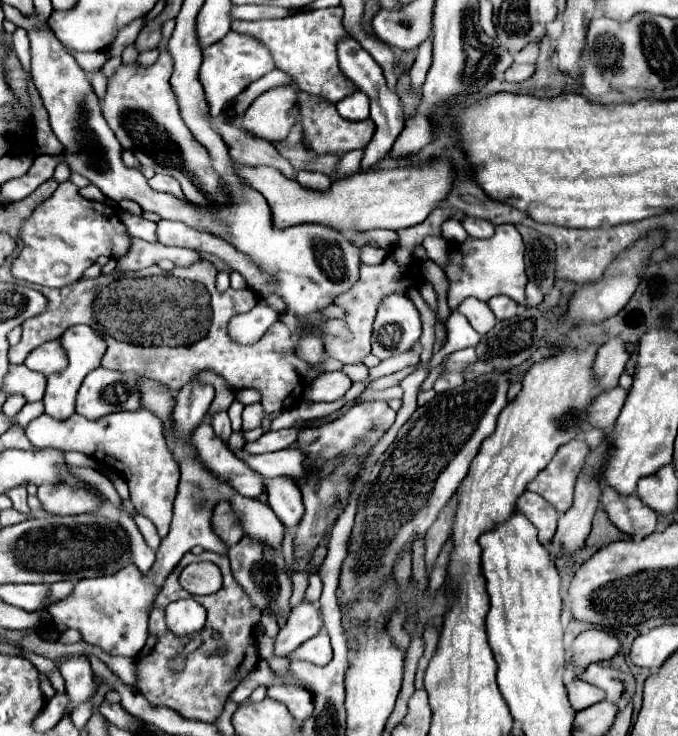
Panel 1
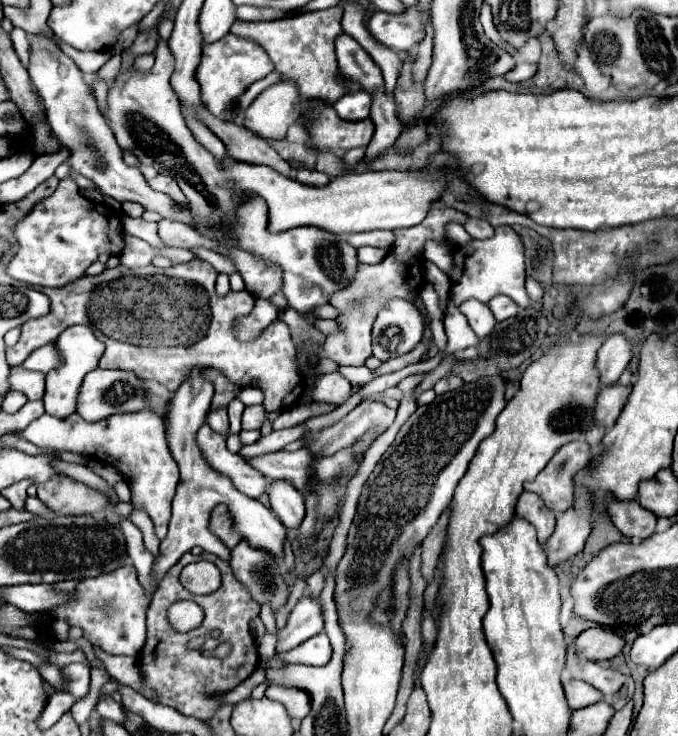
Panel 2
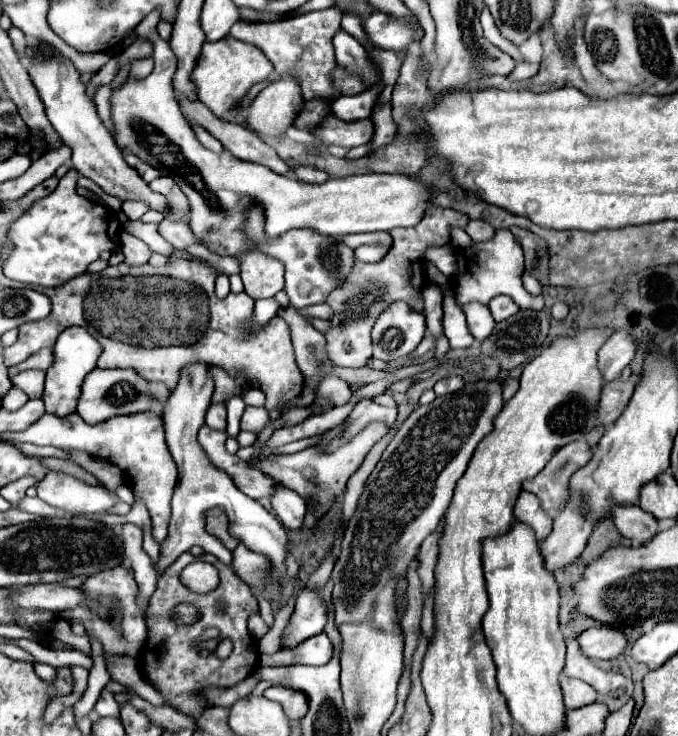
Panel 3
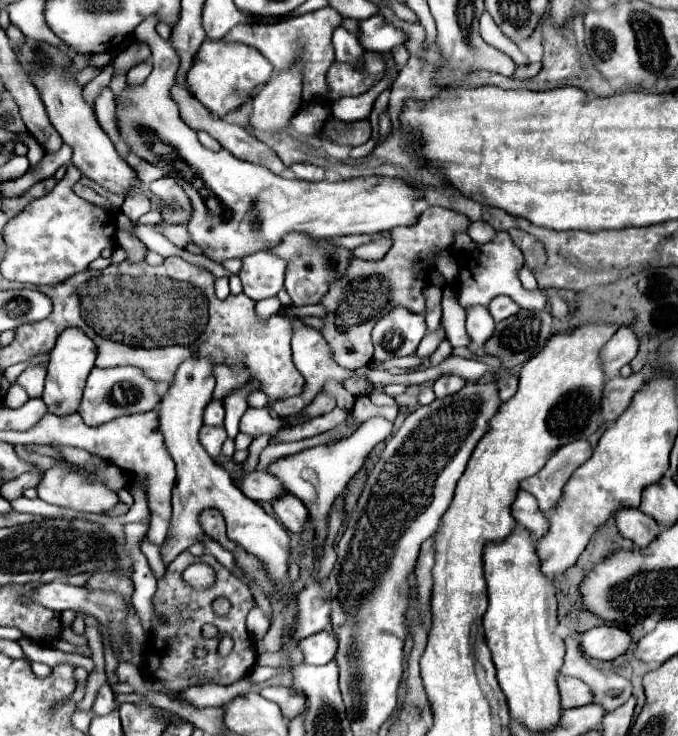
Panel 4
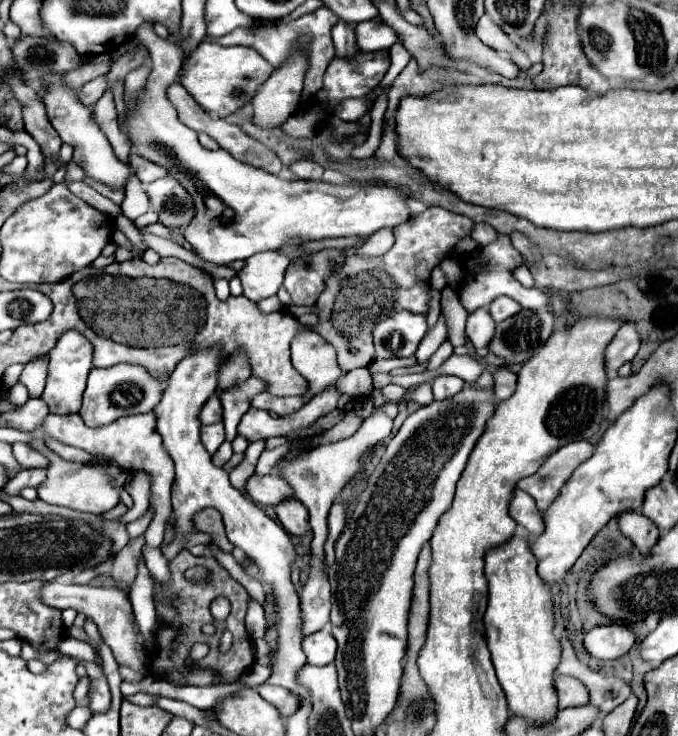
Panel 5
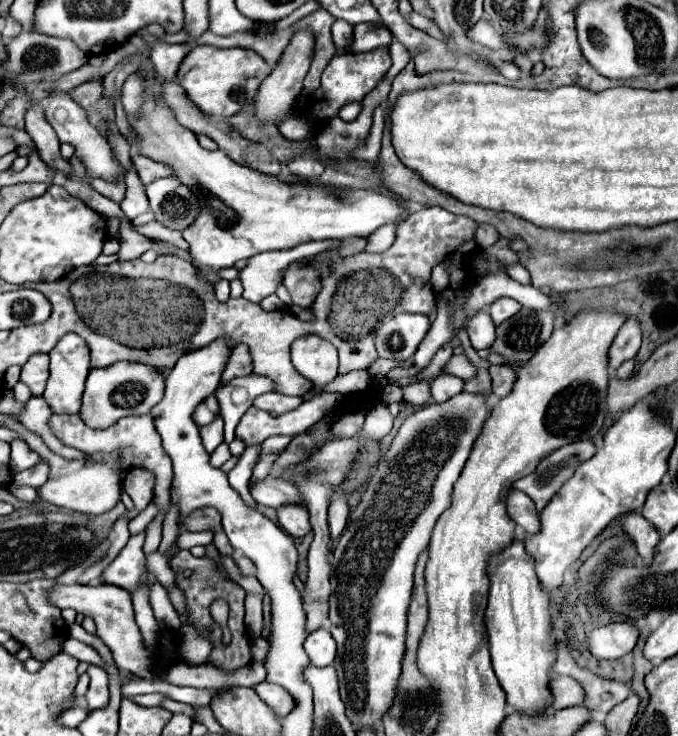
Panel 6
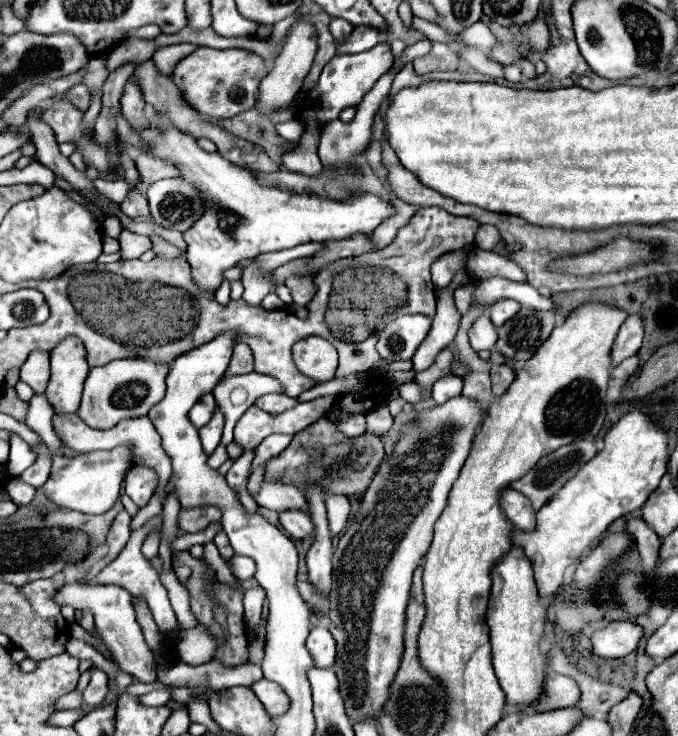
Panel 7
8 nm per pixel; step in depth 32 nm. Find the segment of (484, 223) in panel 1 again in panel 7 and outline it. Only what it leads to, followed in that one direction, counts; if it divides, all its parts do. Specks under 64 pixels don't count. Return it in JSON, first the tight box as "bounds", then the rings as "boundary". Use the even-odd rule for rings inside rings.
{"bounds":[476,226,502,250],"boundary":[[[480,226],[476,232],[476,246],[482,250],[492,250],[502,242],[500,232],[494,226]]]}

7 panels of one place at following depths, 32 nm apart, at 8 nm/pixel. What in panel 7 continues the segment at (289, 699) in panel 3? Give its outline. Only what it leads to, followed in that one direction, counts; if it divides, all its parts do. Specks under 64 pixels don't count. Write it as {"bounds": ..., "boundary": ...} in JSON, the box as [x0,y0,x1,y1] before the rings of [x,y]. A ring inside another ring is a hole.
{"bounds":[252,678,288,716],"boundary":[[[262,678],[258,682],[254,682],[252,686],[252,692],[258,696],[258,700],[262,702],[264,710],[270,714],[270,716],[278,716],[278,714],[284,714],[286,708],[288,708],[288,698],[284,696],[284,690],[276,684],[272,684],[270,680]]]}

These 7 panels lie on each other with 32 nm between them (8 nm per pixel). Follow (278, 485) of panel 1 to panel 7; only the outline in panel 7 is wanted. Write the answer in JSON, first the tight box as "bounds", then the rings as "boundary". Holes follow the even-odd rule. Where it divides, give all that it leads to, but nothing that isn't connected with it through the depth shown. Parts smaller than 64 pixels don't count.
{"bounds":[280,510,314,540],"boundary":[[[286,510],[280,512],[280,524],[288,532],[292,540],[304,540],[308,536],[314,536],[314,524],[310,514],[300,510]]]}

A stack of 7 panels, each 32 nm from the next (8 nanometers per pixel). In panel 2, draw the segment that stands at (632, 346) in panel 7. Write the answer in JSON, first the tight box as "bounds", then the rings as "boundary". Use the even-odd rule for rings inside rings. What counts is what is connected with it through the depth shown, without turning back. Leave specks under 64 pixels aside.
{"bounds":[596,334,632,384],"boundary":[[[624,334],[608,336],[602,348],[598,350],[598,360],[596,360],[602,384],[614,384],[630,360],[632,360],[630,340]]]}

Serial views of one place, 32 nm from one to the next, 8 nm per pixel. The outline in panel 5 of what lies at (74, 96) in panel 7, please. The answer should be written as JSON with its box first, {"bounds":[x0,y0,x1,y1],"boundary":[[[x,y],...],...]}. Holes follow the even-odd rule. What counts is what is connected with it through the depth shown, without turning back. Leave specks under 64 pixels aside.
{"bounds":[78,76,106,106],"boundary":[[[100,76],[100,78],[96,78],[96,80],[92,80],[92,82],[88,82],[88,84],[84,84],[80,90],[78,90],[78,98],[80,98],[80,102],[84,104],[84,106],[94,106],[96,102],[98,102],[98,98],[104,94],[104,90],[106,90],[106,76]]]}

